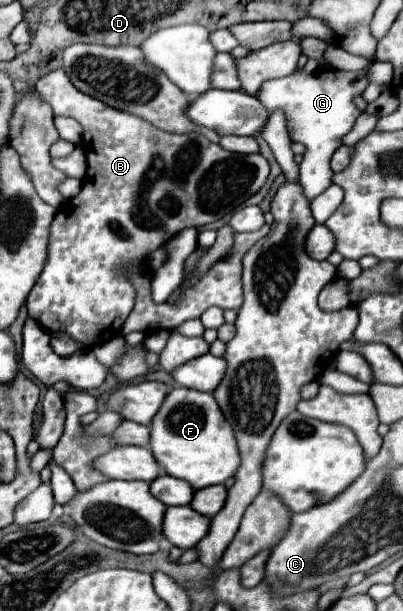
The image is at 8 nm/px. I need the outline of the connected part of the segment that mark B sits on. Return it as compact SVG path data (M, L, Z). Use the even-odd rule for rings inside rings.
M62 68L44 74L36 82L36 90L46 98L46 102L52 104L54 114L70 116L82 124L82 148L86 150L88 172L80 194L64 200L58 208L50 228L48 260L26 300L26 308L28 316L44 326L48 334L64 332L78 344L94 348L120 334L122 324L134 306L132 284L120 274L118 268L146 258L182 228L200 228L230 214L266 184L270 166L260 154L232 154L222 146L208 142L202 134L164 134L142 118L112 110L110 106L104 106L104 102L76 90ZM158 148L168 154L168 160L156 160Z

